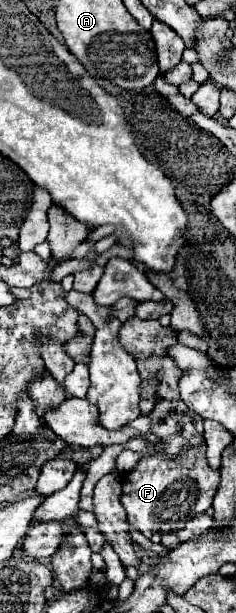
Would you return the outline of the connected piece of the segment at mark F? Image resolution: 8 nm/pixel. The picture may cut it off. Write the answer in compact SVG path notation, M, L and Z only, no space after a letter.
M150 456L140 460L138 466L122 478L122 506L126 508L128 522L148 538L154 532L182 530L188 520L212 506L212 498L220 484L220 472L212 470L206 460L200 464L182 458L182 464L184 466L178 466L160 456Z

